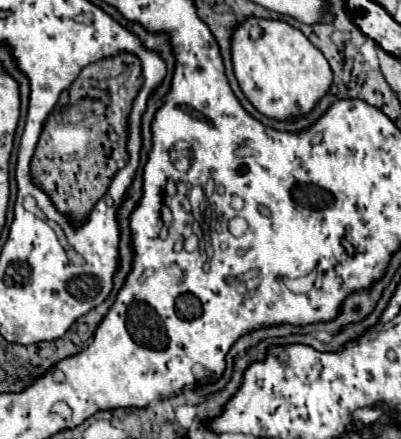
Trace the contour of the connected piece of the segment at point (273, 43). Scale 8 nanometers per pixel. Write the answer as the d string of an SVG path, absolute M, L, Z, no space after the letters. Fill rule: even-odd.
M248 17L248 21L240 23L240 29L236 29L236 33L232 33L232 67L234 67L234 75L238 79L238 85L242 89L242 93L248 97L248 101L266 117L272 119L292 119L292 117L300 117L306 115L316 101L328 91L330 83L332 83L332 69L326 61L326 57L304 37L304 33L300 33L300 29L288 25L282 19L258 19L258 17ZM258 23L262 29L262 37L260 39L252 39L250 37L250 25Z

